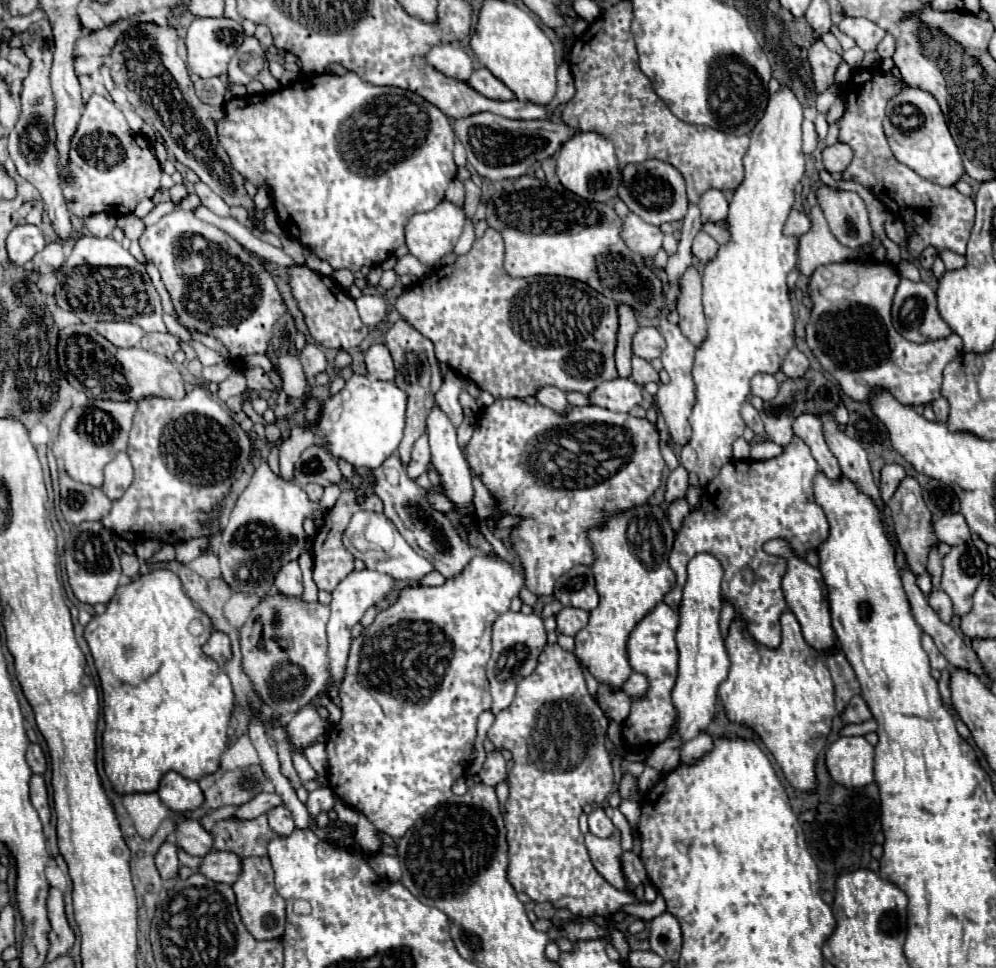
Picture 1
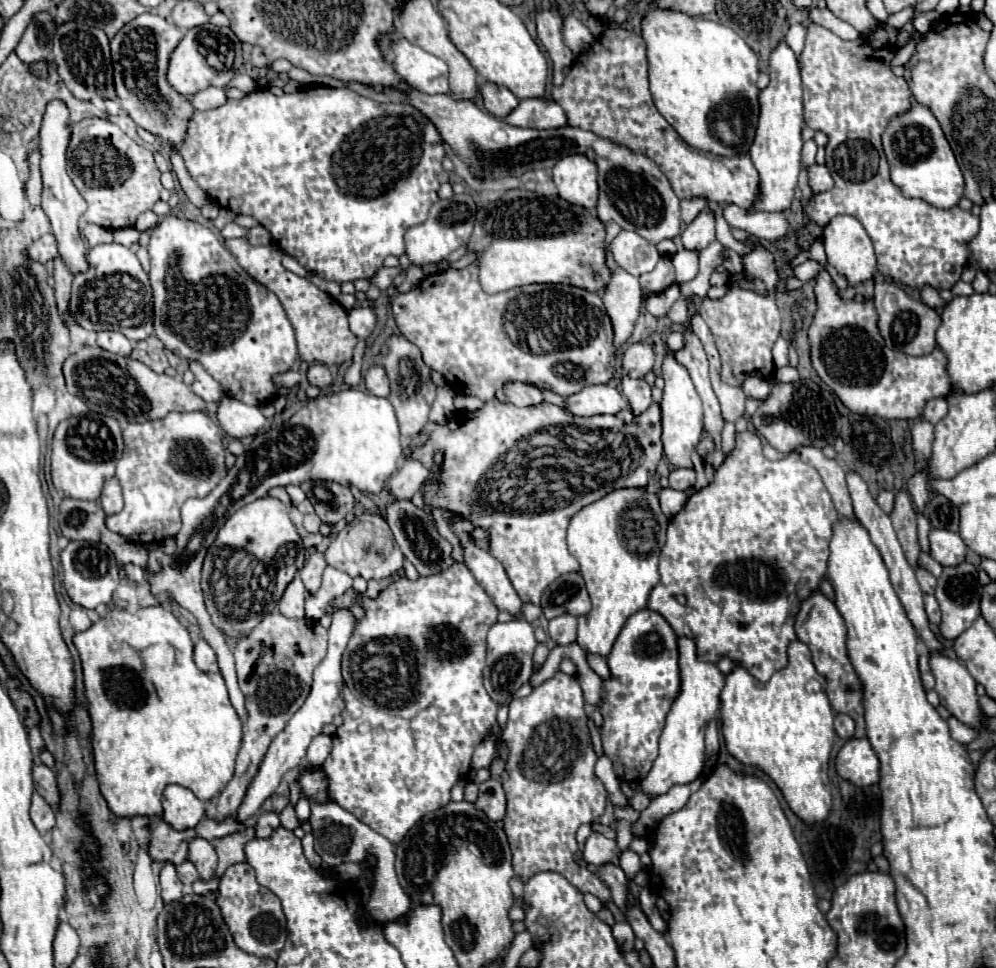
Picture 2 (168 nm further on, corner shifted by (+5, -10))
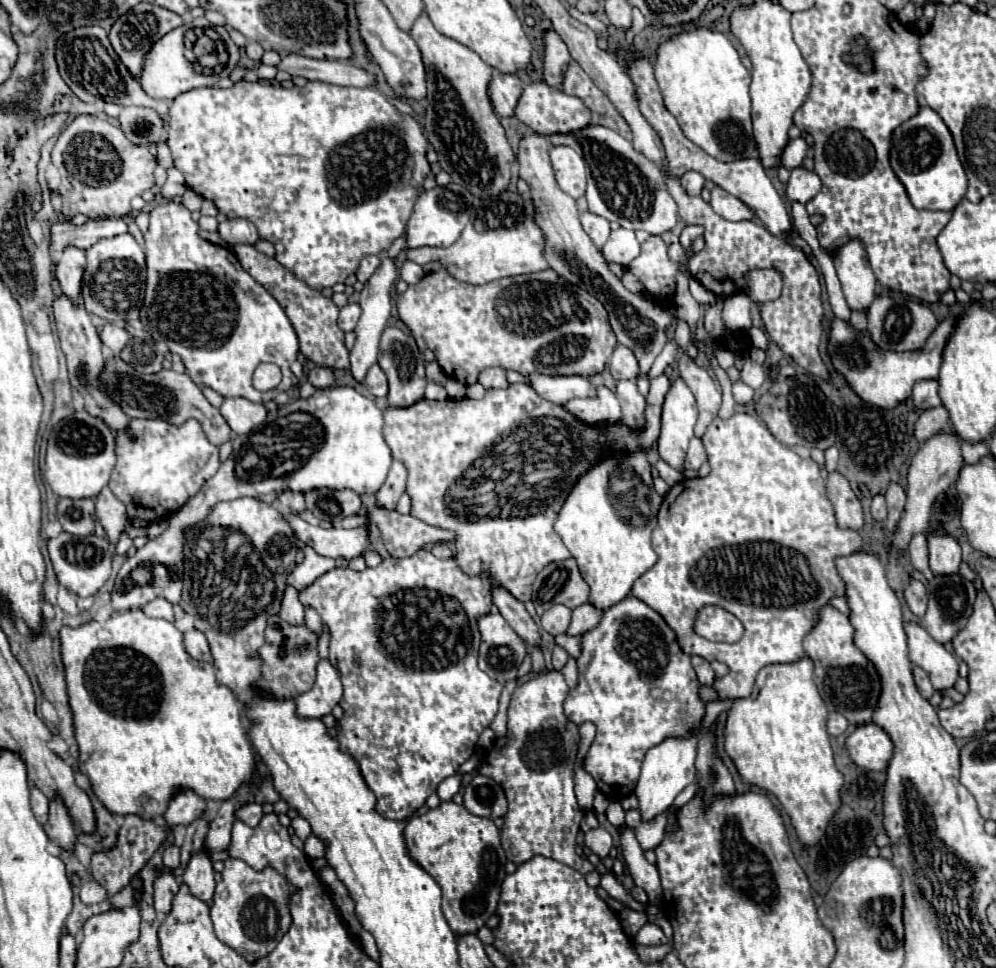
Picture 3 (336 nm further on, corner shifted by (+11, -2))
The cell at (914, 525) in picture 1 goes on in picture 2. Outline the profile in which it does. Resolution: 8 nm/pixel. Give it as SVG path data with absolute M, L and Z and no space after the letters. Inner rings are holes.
M896 492L894 510L890 514L898 542L904 548L906 560L912 568L918 568L918 538L916 538L916 512L908 492Z

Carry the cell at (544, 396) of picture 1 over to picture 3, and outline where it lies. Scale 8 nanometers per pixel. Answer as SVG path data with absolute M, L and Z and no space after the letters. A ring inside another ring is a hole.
M484 368L484 370L478 374L478 382L480 382L484 388L506 388L506 386L508 386L502 368Z

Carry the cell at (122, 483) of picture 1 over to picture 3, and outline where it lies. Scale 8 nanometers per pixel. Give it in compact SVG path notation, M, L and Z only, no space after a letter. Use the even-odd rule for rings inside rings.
M108 486L96 498L96 518L102 524L102 528L108 536L108 542L116 544L120 534L124 532L128 514L126 514L126 506L112 494L112 490Z

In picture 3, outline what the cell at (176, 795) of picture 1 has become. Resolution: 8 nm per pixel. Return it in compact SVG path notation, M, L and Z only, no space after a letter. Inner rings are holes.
M180 790L172 798L164 818L166 818L168 826L178 826L178 824L188 826L196 818L200 818L204 812L206 812L206 800L204 798L200 798L192 790Z

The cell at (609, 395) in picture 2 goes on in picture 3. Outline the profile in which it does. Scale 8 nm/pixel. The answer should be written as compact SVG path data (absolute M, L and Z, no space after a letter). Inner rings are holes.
M528 374L528 386L536 394L552 404L564 404L572 398L588 398L594 394L594 386L582 376L546 376L546 374Z

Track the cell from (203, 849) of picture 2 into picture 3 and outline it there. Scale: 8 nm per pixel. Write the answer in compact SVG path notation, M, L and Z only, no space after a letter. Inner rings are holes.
M200 852L200 854L192 856L192 860L188 864L188 870L184 872L182 880L188 884L190 892L196 898L200 898L206 904L212 904L216 882L214 882L212 862L210 862L210 858L208 858L206 852Z

